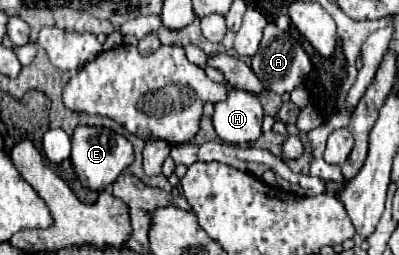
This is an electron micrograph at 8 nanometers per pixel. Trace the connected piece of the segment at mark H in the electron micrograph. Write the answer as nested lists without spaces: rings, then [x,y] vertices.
[[[233,90],[225,102],[215,104],[213,126],[227,144],[253,144],[261,136],[261,122],[263,106],[251,92]]]

